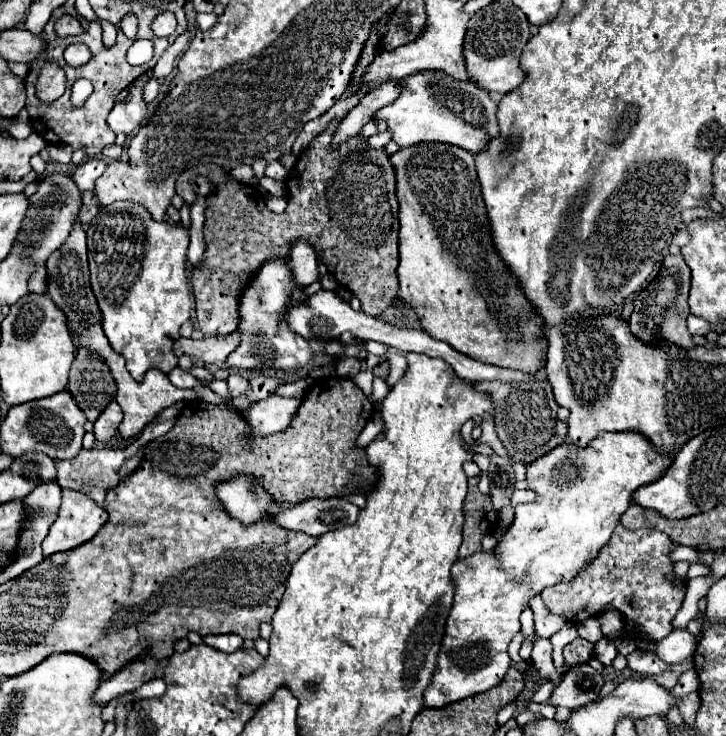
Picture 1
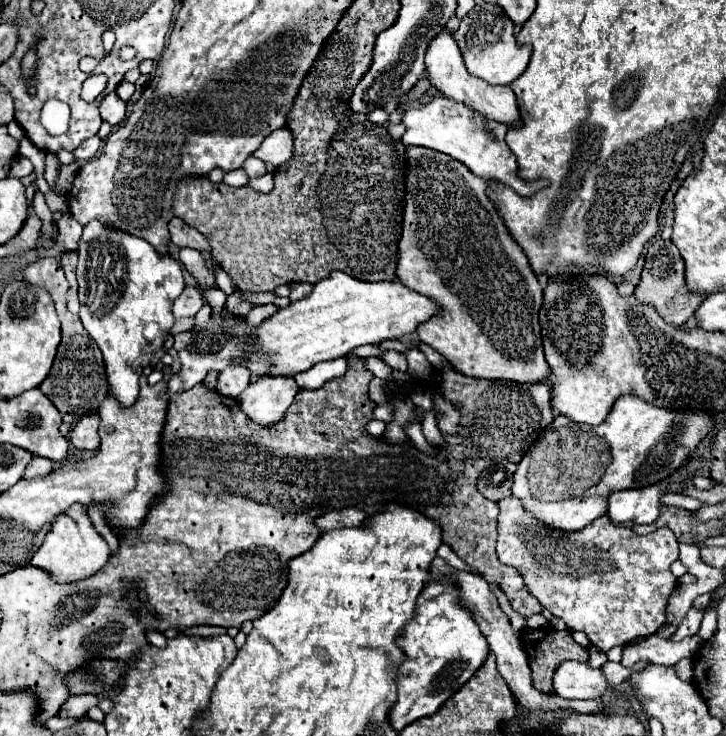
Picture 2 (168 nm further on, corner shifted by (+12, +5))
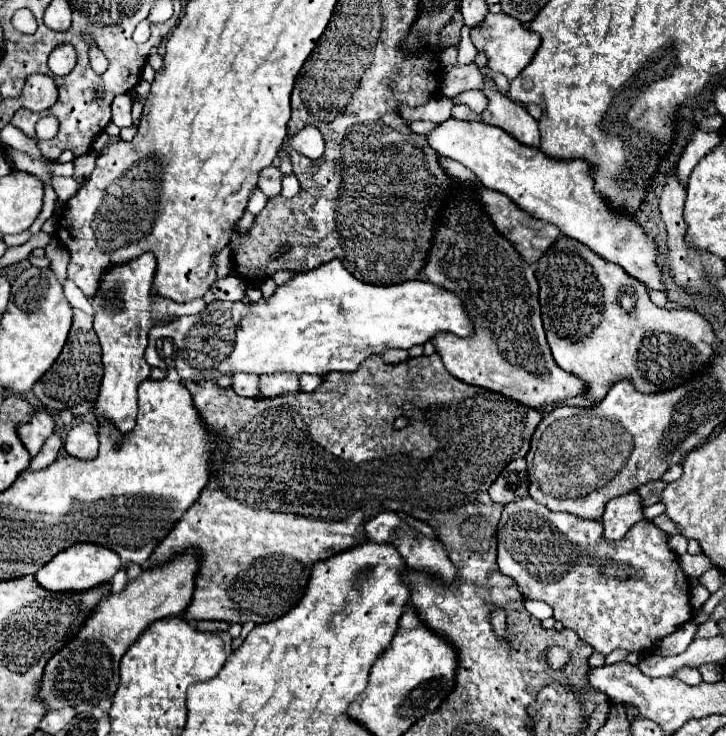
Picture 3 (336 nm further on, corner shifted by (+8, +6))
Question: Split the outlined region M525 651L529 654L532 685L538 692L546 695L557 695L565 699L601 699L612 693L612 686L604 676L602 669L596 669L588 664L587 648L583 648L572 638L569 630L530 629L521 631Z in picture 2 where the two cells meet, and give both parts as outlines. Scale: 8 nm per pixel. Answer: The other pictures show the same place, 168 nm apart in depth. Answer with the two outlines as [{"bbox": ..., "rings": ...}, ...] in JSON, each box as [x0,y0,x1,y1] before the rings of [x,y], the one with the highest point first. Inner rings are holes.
[{"bbox":[521,629,588,695],"rings":[[[530,629],[521,631],[525,651],[529,654],[532,685],[538,692],[555,695],[553,677],[560,665],[567,661],[588,662],[587,648],[583,648],[572,638],[569,630]]]},{"bbox":[553,661,612,699],"rings":[[[578,661],[563,662],[553,677],[555,695],[565,699],[601,699],[612,693],[612,686],[602,669]]]}]

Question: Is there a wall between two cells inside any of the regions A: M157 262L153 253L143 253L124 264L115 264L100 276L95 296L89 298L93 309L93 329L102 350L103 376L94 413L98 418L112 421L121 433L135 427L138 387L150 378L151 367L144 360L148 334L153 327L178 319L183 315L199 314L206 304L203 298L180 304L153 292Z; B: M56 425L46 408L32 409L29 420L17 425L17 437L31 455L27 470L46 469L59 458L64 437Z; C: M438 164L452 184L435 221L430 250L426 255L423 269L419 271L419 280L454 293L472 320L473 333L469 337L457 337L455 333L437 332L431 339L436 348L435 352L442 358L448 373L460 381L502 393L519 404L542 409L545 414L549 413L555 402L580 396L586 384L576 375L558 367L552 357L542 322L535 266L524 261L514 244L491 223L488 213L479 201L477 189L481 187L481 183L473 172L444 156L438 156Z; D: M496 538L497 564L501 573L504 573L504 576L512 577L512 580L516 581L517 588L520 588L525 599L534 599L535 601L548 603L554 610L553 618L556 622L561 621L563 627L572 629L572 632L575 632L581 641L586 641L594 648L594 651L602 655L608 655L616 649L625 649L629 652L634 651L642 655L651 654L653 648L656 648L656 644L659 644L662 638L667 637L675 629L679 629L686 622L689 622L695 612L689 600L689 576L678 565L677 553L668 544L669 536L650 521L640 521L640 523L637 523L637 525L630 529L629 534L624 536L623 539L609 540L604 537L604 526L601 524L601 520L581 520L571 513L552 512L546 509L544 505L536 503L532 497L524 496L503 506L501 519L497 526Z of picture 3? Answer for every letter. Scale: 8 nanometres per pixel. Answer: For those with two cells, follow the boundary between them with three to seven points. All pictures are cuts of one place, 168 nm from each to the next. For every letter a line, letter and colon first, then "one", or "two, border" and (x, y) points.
A: one
B: two, border (57, 431), (43, 444), (31, 457)
C: one
D: one

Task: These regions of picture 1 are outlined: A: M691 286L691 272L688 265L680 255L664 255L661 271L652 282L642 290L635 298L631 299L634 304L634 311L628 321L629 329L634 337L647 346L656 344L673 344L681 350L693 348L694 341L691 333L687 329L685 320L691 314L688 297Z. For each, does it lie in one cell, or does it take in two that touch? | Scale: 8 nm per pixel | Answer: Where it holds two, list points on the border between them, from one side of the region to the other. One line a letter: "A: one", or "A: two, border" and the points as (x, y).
A: one

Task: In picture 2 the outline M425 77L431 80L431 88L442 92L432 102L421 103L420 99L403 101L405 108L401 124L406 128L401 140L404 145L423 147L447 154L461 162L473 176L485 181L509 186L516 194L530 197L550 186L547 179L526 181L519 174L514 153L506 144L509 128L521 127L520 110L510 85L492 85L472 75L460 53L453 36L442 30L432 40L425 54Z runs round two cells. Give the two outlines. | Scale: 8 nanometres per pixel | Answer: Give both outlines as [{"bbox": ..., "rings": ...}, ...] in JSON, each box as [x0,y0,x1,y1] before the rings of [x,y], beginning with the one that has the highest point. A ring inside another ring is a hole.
[{"bbox":[425,30,521,127],"rings":[[[442,30],[436,39],[432,40],[428,51],[425,54],[425,77],[431,80],[431,88],[442,92],[452,101],[459,102],[460,105],[467,106],[468,109],[481,114],[481,117],[501,122],[506,127],[521,127],[520,110],[514,91],[510,85],[492,85],[481,80],[480,77],[472,75],[466,69],[466,64],[460,53],[460,48],[453,36]]]},{"bbox":[401,95,550,197],"rings":[[[446,95],[437,96],[432,102],[421,103],[420,99],[403,101],[405,108],[401,124],[406,128],[401,140],[404,145],[423,147],[447,154],[461,162],[473,176],[484,178],[485,181],[509,186],[516,194],[530,197],[541,189],[550,186],[547,179],[526,181],[519,174],[518,163],[514,153],[506,144],[508,127],[501,122],[481,117],[481,114],[452,101]]]}]

